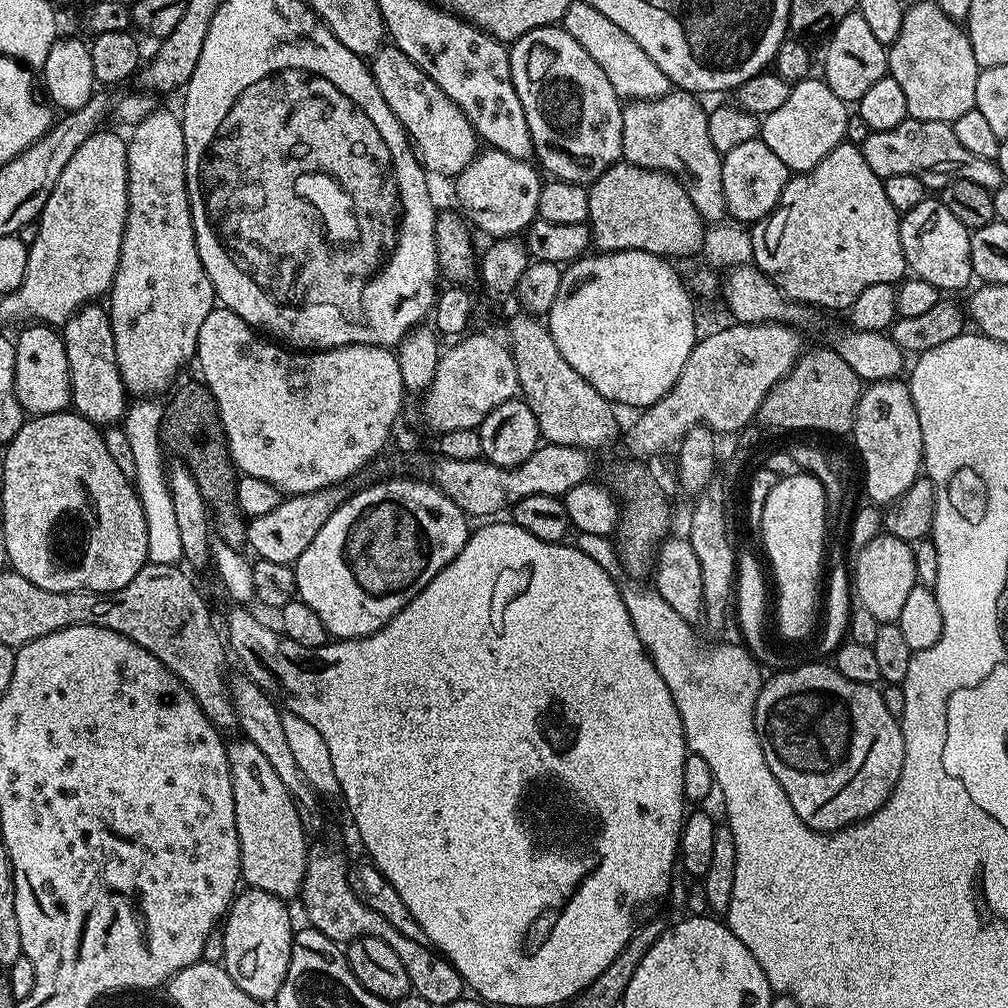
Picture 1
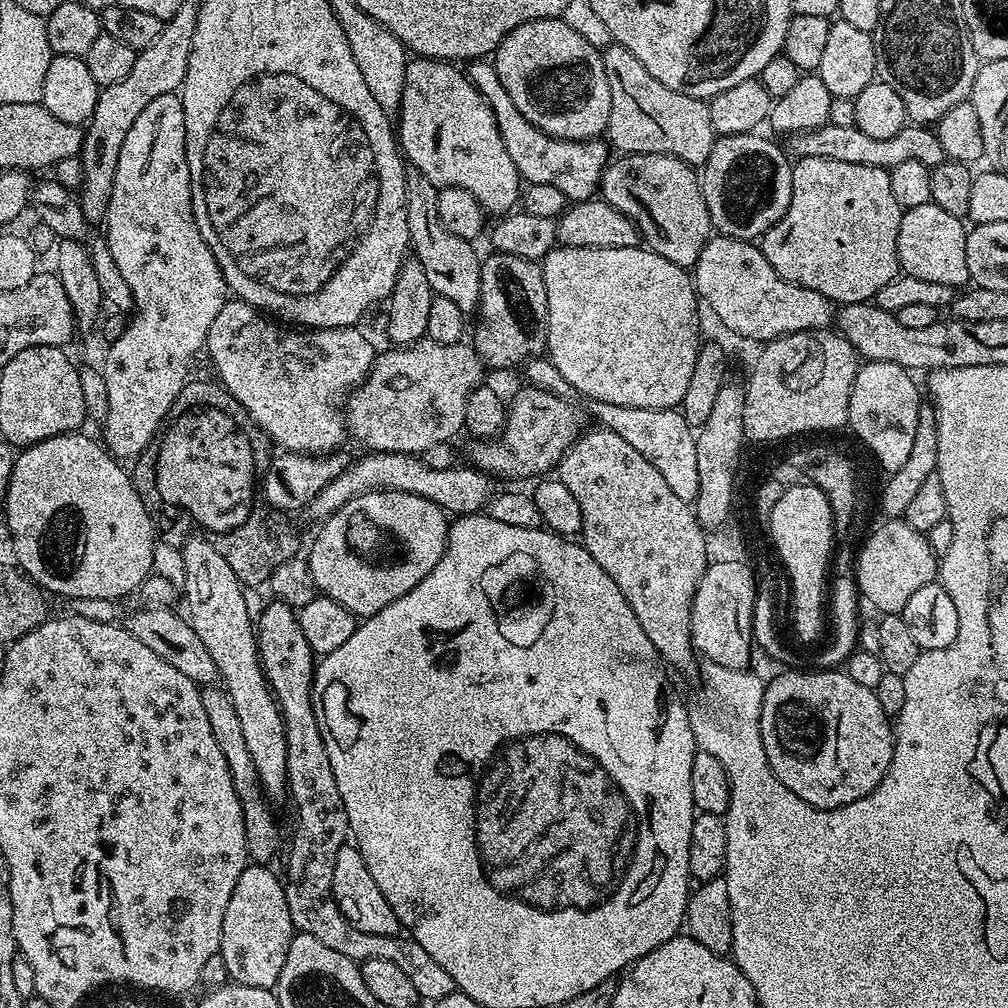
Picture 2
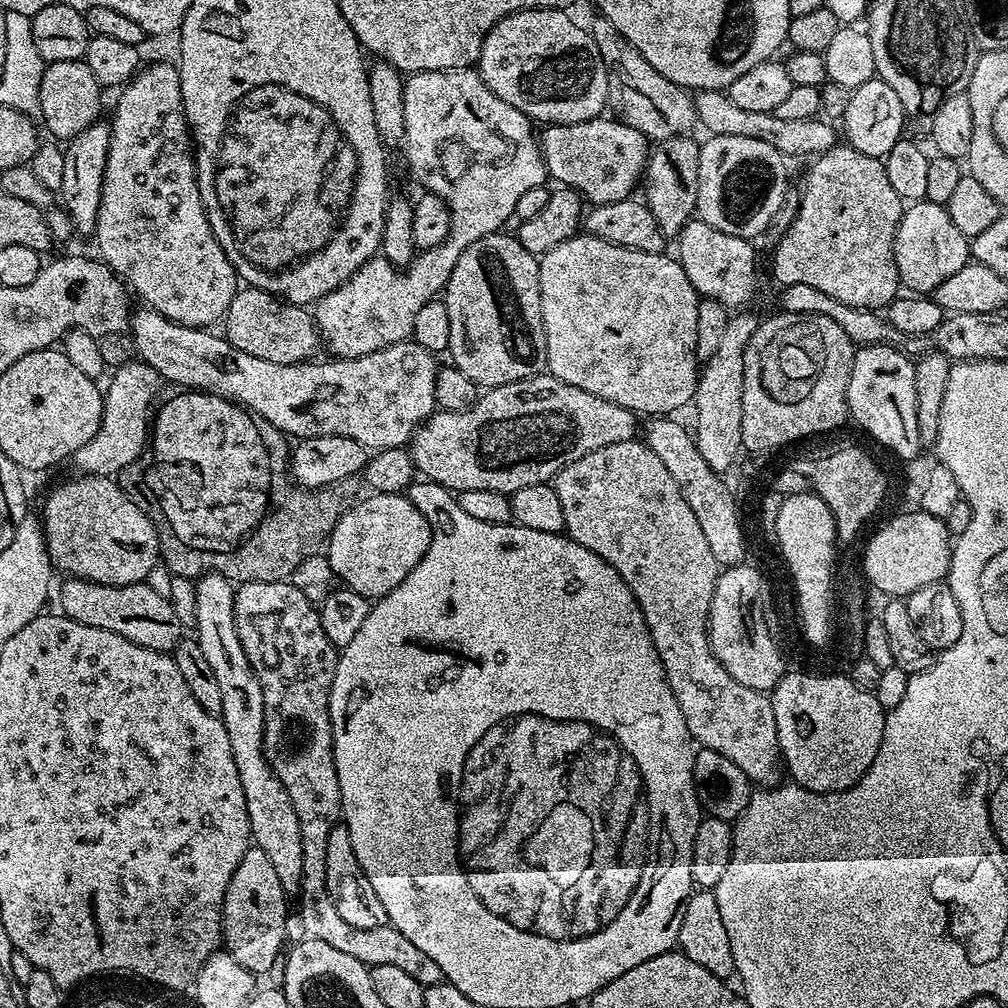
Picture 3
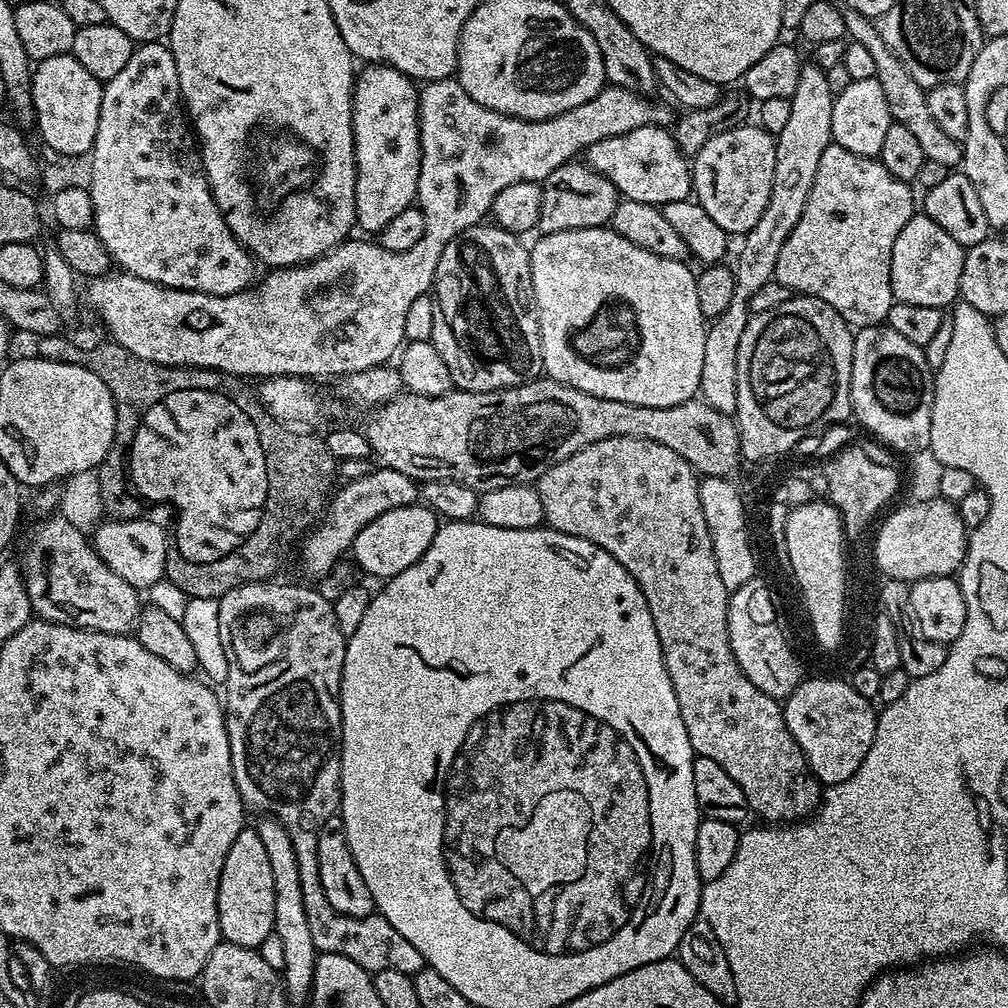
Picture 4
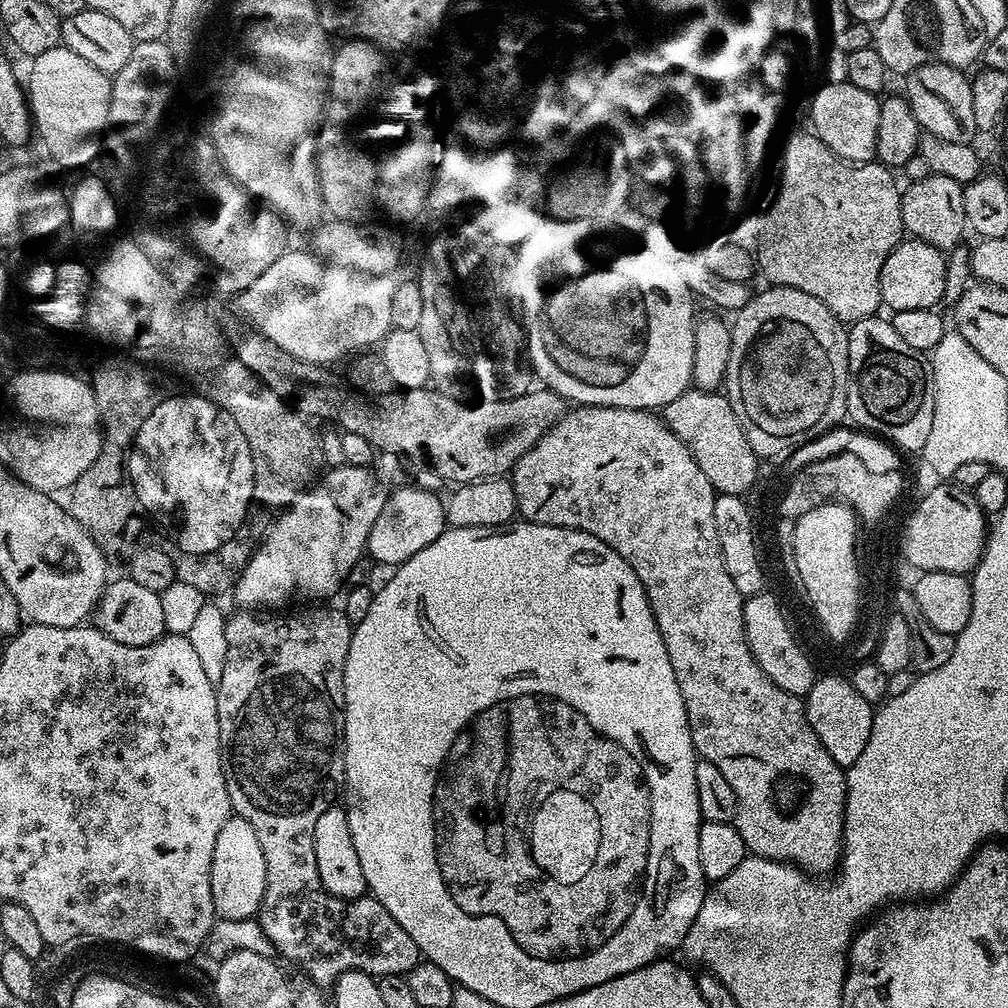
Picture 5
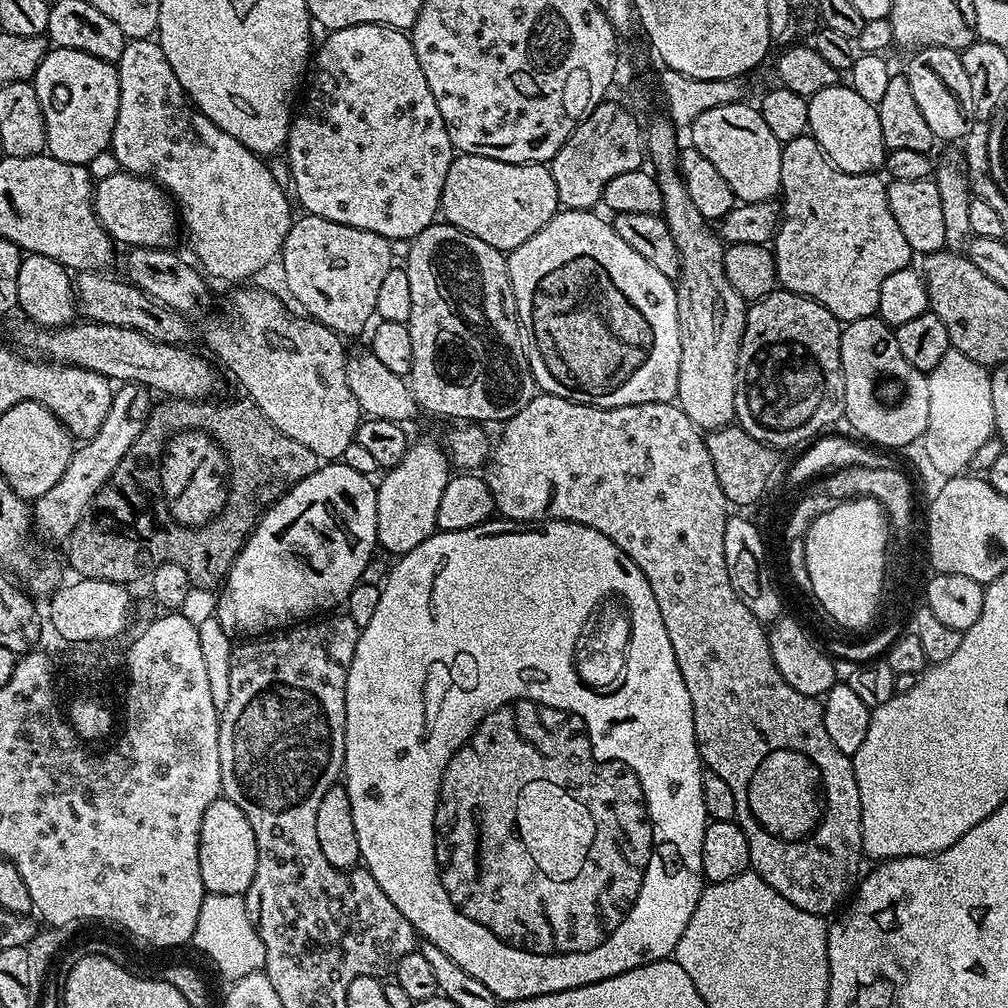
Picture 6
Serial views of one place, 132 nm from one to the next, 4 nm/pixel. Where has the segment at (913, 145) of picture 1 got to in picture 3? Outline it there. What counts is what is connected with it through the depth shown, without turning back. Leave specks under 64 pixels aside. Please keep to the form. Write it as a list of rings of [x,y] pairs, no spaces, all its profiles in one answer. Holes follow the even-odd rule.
[[[702,88],[692,96],[692,105],[696,107],[696,118],[699,127],[705,128],[705,133],[714,136],[737,136],[738,138],[758,138],[758,142],[767,142],[774,146],[785,158],[792,156],[808,156],[815,158],[824,152],[829,152],[831,148],[837,147],[838,132],[831,123],[823,118],[793,118],[791,122],[786,122],[786,118],[778,118],[775,112],[757,112],[755,110],[742,110],[735,102],[730,102],[727,91],[718,88]]]

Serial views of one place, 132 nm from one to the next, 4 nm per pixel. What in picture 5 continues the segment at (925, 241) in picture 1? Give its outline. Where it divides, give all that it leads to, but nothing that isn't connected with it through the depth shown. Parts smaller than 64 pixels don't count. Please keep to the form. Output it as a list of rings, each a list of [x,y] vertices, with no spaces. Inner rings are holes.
[[[915,238],[901,239],[891,254],[882,262],[880,279],[880,302],[885,309],[892,308],[893,313],[902,310],[922,310],[936,308],[943,298],[946,285],[945,253],[934,246]]]

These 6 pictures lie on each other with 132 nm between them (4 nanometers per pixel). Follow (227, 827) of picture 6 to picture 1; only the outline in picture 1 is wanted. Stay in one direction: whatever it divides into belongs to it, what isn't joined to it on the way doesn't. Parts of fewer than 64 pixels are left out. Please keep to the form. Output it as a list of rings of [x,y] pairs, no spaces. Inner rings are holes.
[[[245,887],[237,891],[222,924],[222,966],[230,978],[234,978],[238,990],[246,990],[250,998],[261,1002],[275,1001],[278,990],[282,990],[282,982],[286,982],[286,970],[290,966],[294,927],[284,904],[287,903],[281,897],[266,890]]]

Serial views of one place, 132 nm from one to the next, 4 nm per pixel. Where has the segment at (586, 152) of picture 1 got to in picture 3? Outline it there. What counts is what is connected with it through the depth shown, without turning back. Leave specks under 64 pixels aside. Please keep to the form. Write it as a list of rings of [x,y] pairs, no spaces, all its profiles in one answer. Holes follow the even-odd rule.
[[[527,8],[502,18],[484,36],[478,71],[485,86],[494,90],[502,102],[510,102],[529,120],[541,120],[544,126],[597,119],[608,103],[608,68],[602,62],[602,54],[598,54],[598,46],[594,46],[591,31],[578,29],[558,8]]]

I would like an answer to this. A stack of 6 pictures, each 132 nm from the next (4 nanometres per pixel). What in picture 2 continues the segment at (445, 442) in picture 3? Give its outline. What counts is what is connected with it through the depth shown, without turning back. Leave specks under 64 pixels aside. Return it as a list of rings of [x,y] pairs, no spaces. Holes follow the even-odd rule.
[[[524,386],[524,389],[513,398],[512,404],[507,405],[504,426],[495,438],[480,438],[476,445],[469,450],[468,456],[471,467],[487,472],[493,478],[501,476],[504,480],[524,480],[527,476],[543,477],[556,463],[563,461],[572,449],[573,444],[580,439],[585,431],[584,416],[576,404],[568,401],[567,395],[559,392],[550,392],[547,388],[533,388]]]

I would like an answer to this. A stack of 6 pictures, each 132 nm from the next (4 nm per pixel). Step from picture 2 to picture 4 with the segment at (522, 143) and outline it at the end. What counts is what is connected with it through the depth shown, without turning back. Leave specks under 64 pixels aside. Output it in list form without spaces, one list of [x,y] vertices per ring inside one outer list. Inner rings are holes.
[[[659,124],[638,126],[638,130],[594,142],[586,150],[586,163],[613,184],[626,200],[663,206],[666,202],[682,202],[693,195],[689,157],[678,146],[675,135]]]

